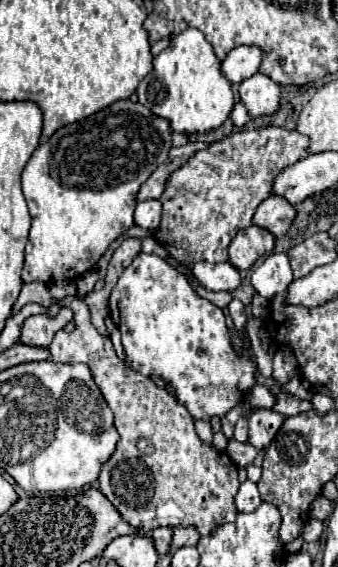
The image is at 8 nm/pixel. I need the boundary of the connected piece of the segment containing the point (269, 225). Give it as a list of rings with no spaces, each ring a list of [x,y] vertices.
[[[271,195],[257,207],[253,215],[253,223],[257,227],[271,231],[275,237],[281,237],[287,233],[293,217],[295,217],[295,207],[289,205],[283,197]]]

